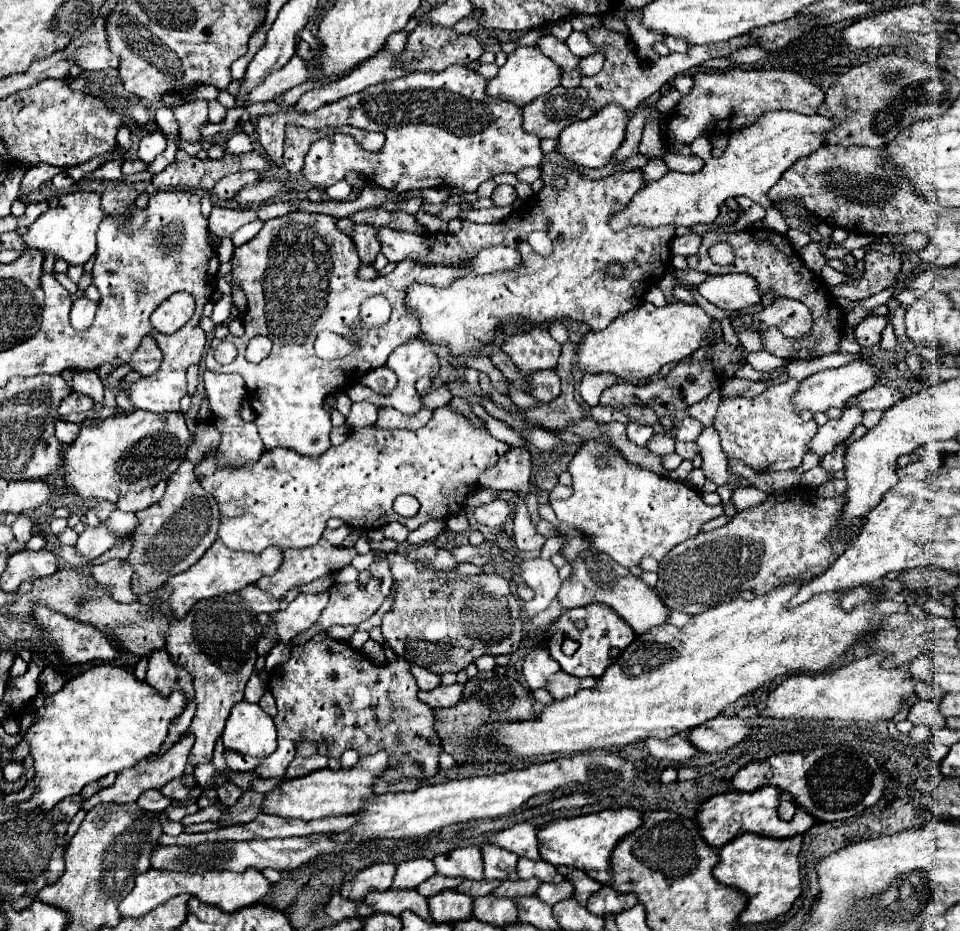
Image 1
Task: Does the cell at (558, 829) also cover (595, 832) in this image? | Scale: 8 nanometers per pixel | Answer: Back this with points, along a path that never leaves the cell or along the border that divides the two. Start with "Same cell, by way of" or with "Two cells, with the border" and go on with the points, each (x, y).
Same cell, by way of (580, 829)

